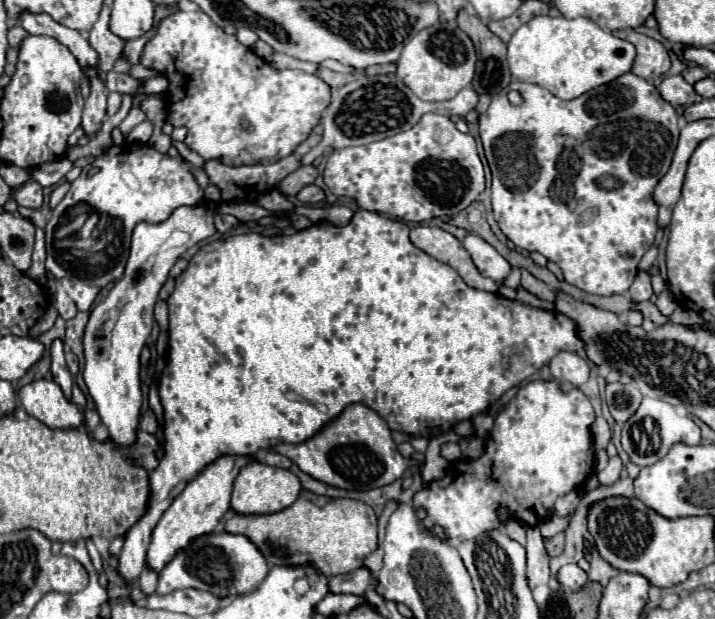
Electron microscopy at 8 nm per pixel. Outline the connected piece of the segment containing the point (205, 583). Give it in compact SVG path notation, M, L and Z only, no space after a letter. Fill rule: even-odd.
M211 533L201 539L195 539L189 547L181 549L159 573L159 585L157 585L157 595L165 595L177 589L199 589L199 591L209 591L217 597L229 597L235 593L249 593L267 577L267 567L265 557L261 551L243 535L235 533Z

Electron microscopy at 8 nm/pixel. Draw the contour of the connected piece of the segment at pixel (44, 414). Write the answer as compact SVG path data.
M39 379L19 389L23 409L53 429L75 429L83 425L83 413L65 399L55 381Z

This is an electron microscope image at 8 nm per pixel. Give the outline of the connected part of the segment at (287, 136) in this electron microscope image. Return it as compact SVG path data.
M175 11L171 15L167 15L165 19L161 19L161 23L157 25L157 31L155 35L145 43L143 47L143 55L141 55L141 65L145 65L147 69L153 69L157 73L161 73L167 81L169 81L169 87L167 91L163 93L163 103L165 103L165 123L171 123L173 127L187 127L187 137L185 137L185 145L199 153L203 159L217 159L225 165L231 165L231 167L239 167L239 165L253 165L253 163L271 163L271 161L277 161L277 159L283 159L287 155L291 155L295 151L297 145L301 145L309 135L311 131L321 123L321 113L325 111L325 107L329 105L331 101L331 87L317 75L309 75L309 73L303 73L299 69L275 69L271 67L265 59L261 59L259 55L255 55L249 47L241 45L237 41L235 35L227 35L221 27L217 27L209 15L205 15L203 11Z

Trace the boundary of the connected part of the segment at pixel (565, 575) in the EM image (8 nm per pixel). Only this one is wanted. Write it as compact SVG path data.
M565 565L557 575L559 583L569 591L579 591L587 583L587 573L579 565Z

